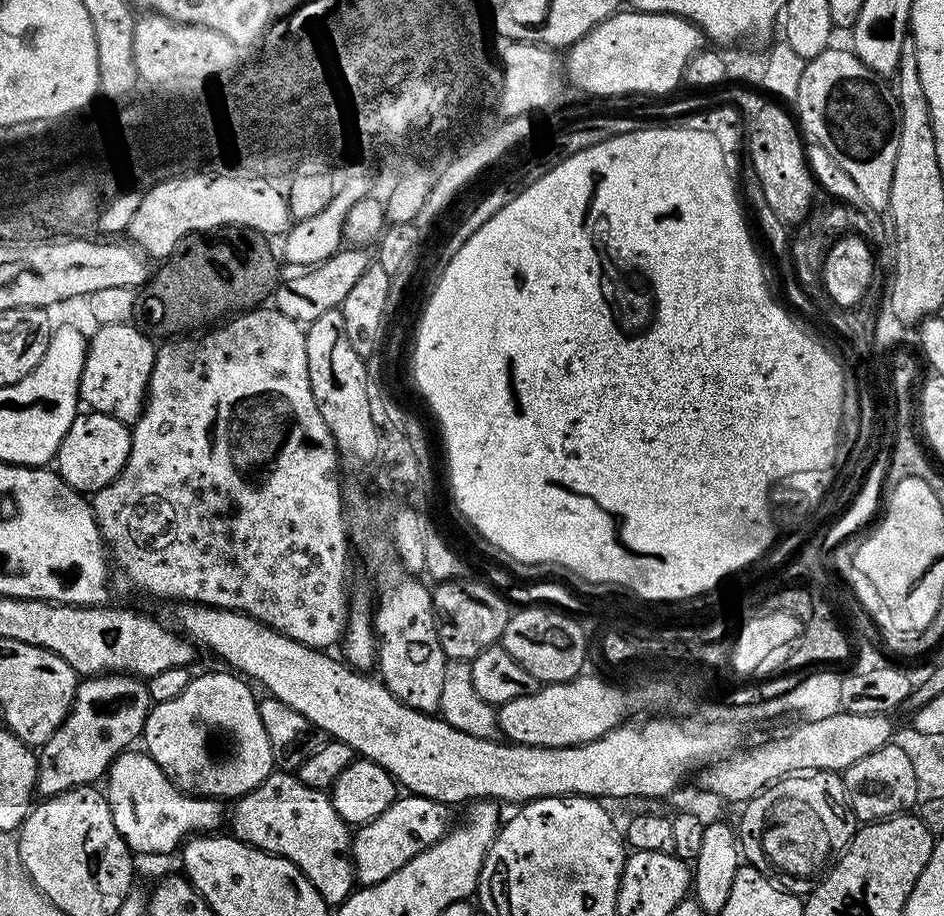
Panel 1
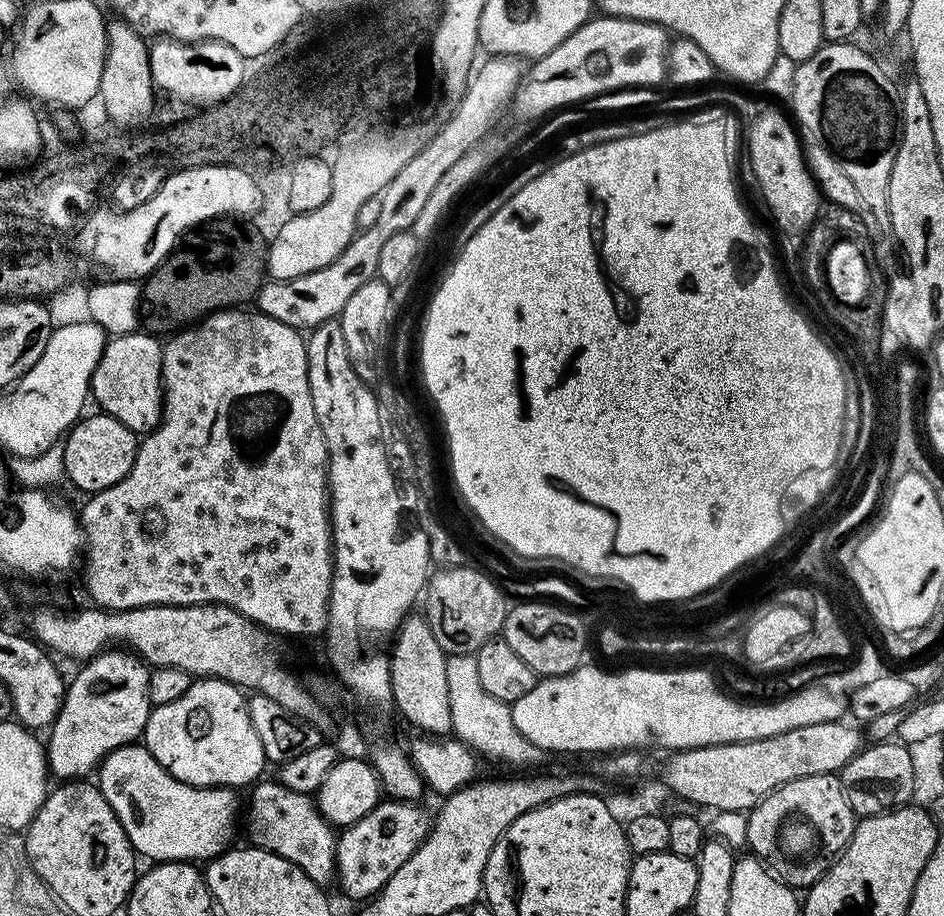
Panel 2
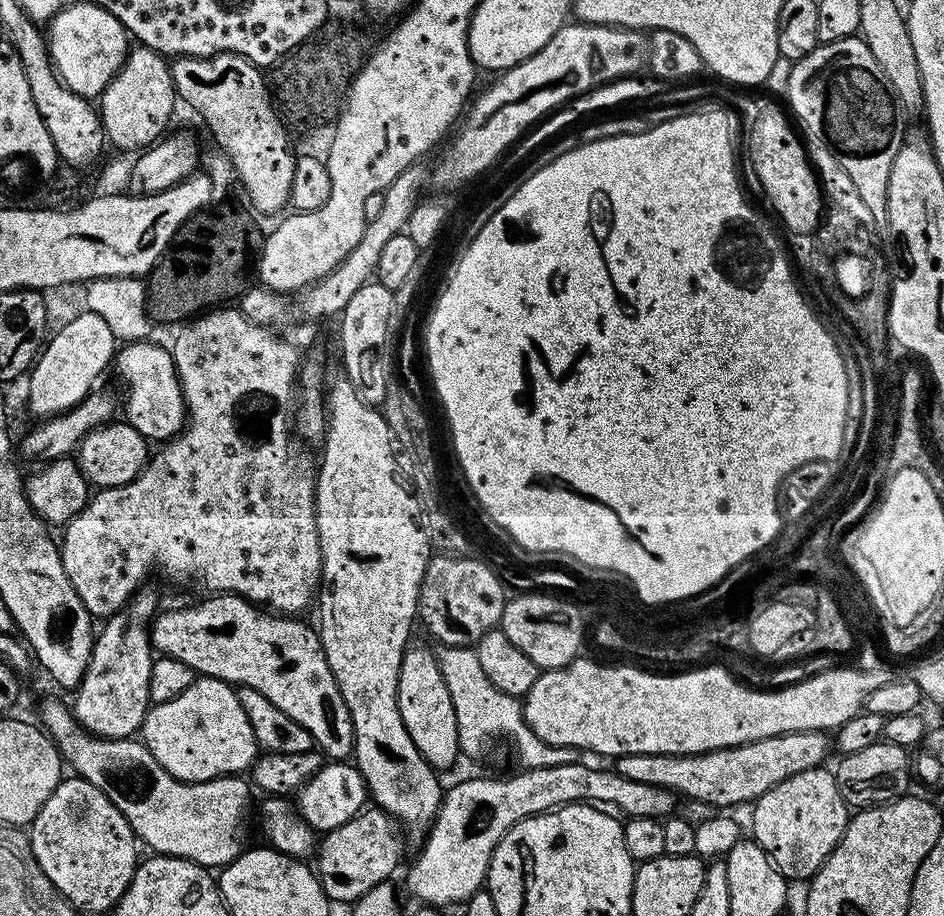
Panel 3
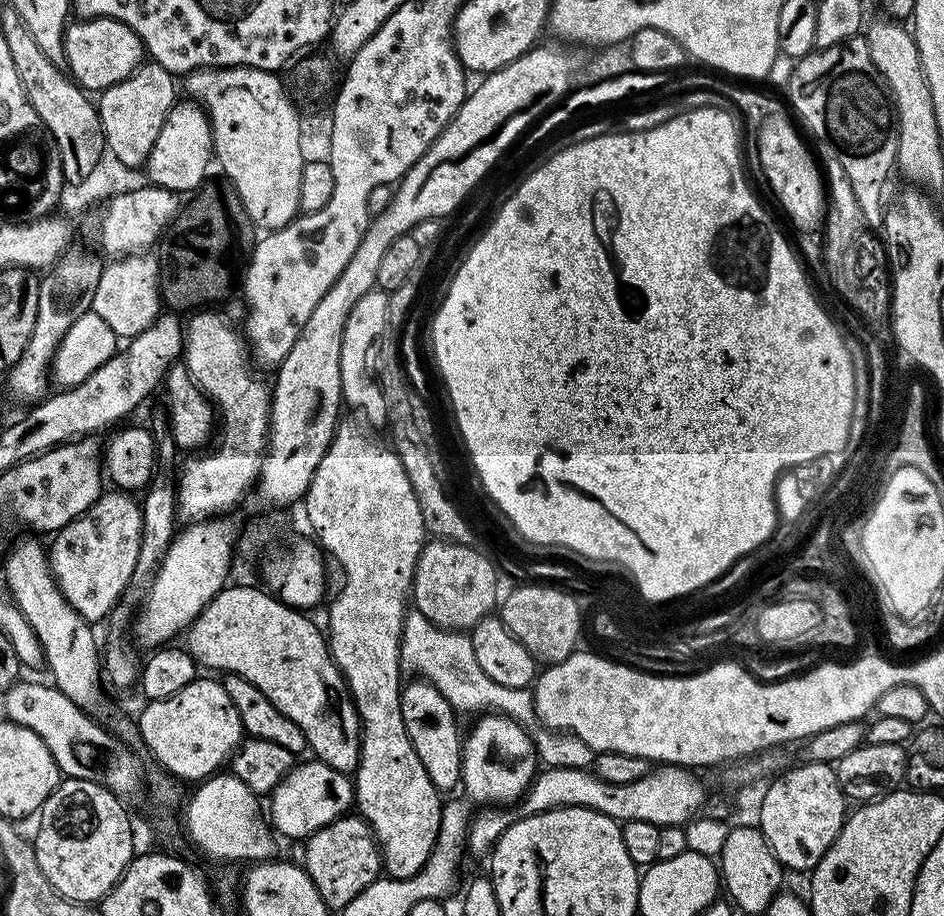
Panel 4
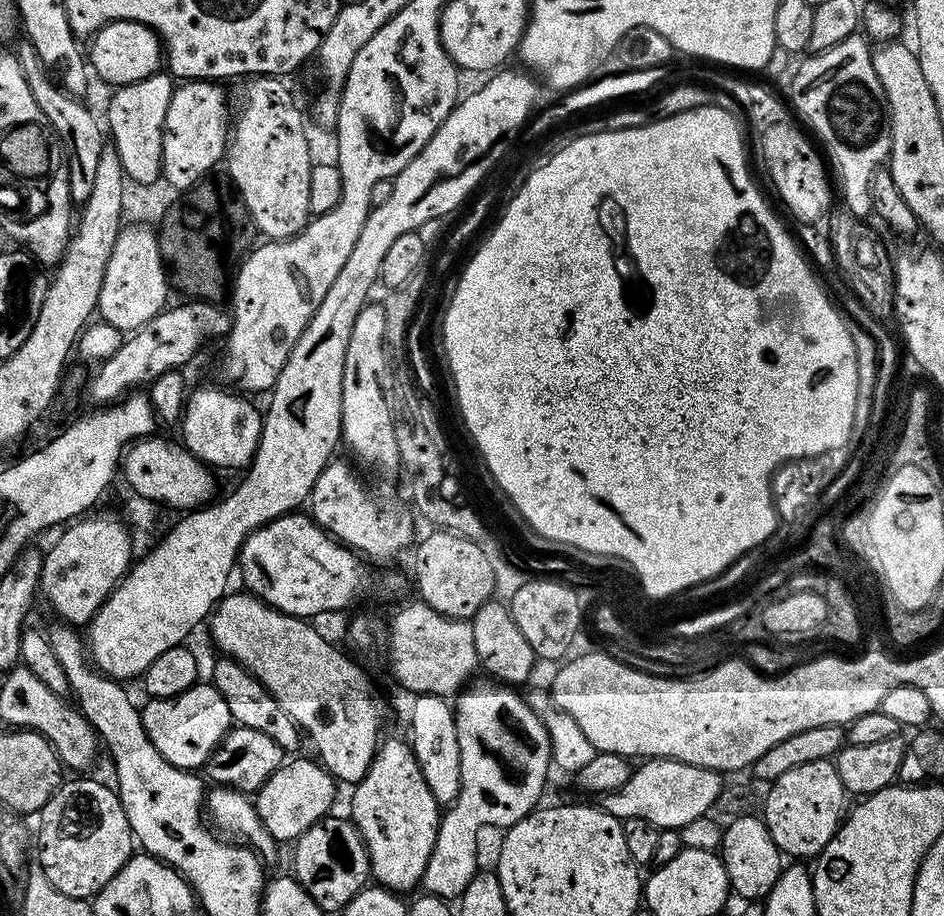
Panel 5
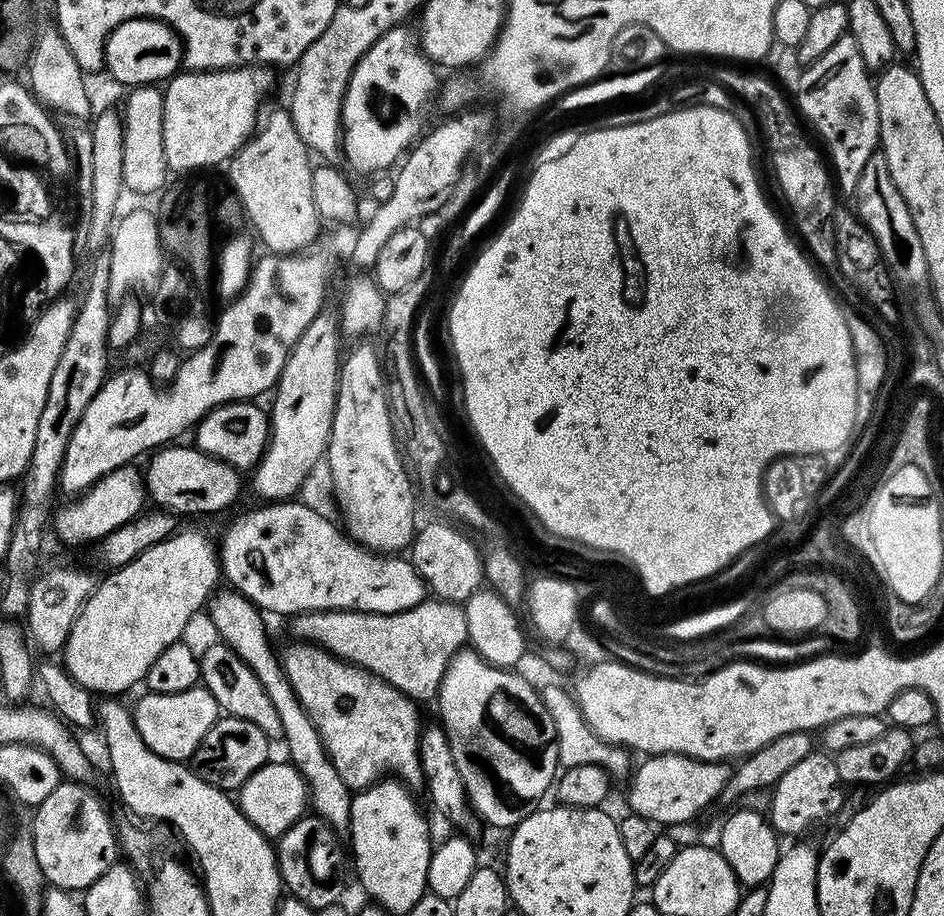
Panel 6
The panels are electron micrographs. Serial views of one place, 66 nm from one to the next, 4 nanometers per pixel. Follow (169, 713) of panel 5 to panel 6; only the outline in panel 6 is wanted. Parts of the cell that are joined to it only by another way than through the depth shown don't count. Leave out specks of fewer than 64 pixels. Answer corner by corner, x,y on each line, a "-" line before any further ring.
197,686
182,690
182,694
145,691
143,695
132,708
132,717
142,742
146,742
154,754
167,760
191,761
194,750
198,750
202,738
206,738
206,730
210,730
210,726
214,726
214,722
222,715
218,702
214,702
214,694
210,694
203,686

